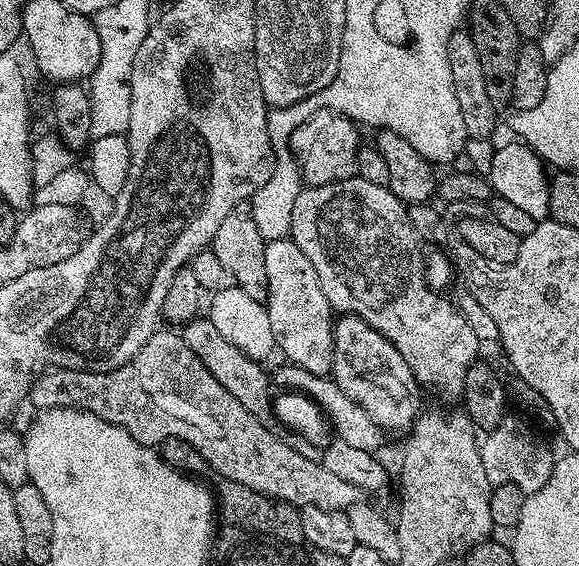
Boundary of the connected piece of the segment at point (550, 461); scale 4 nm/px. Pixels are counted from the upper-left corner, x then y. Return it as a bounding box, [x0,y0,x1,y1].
[480,417,556,496]

